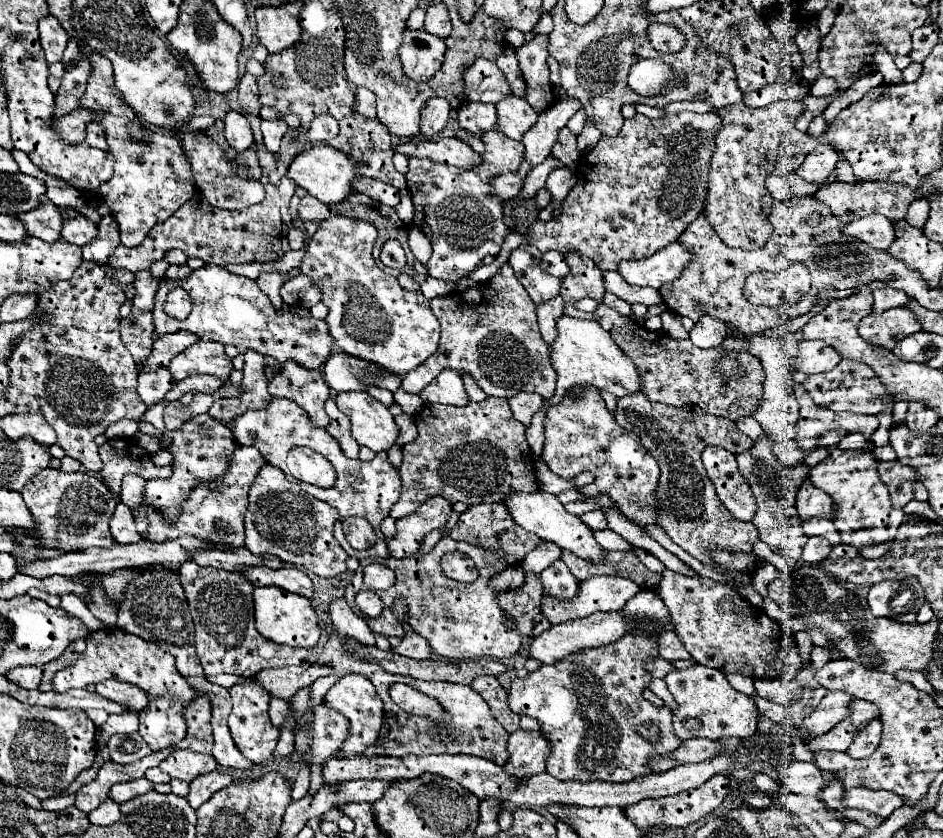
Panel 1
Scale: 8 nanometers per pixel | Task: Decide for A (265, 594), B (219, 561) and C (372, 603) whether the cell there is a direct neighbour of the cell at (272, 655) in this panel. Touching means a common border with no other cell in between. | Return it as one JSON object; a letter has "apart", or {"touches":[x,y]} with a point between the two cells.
{"A":{"touches":[264,636]},"B":{"touches":[215,567]},"C":"apart"}

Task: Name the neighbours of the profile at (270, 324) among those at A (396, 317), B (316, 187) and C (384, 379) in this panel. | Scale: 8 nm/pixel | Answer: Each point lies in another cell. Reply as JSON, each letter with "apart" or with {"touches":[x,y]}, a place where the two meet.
{"A":{"touches":[329,331]},"B":"apart","C":{"touches":[325,361]}}

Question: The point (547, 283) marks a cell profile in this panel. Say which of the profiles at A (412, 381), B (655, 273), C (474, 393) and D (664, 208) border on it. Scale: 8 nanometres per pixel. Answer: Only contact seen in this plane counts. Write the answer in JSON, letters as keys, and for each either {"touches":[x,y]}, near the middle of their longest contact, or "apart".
{"A":{"touches":[521,283]},"B":"apart","C":"apart","D":{"touches":[524,244]}}

